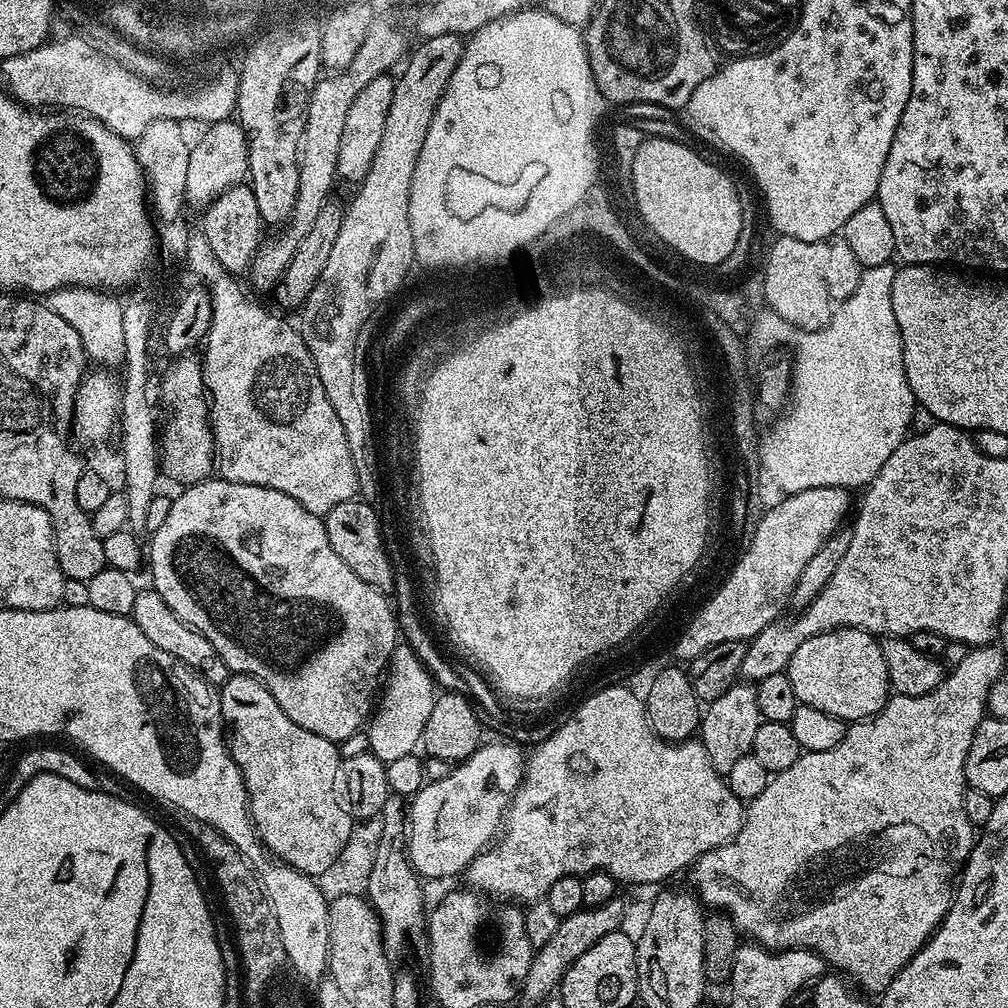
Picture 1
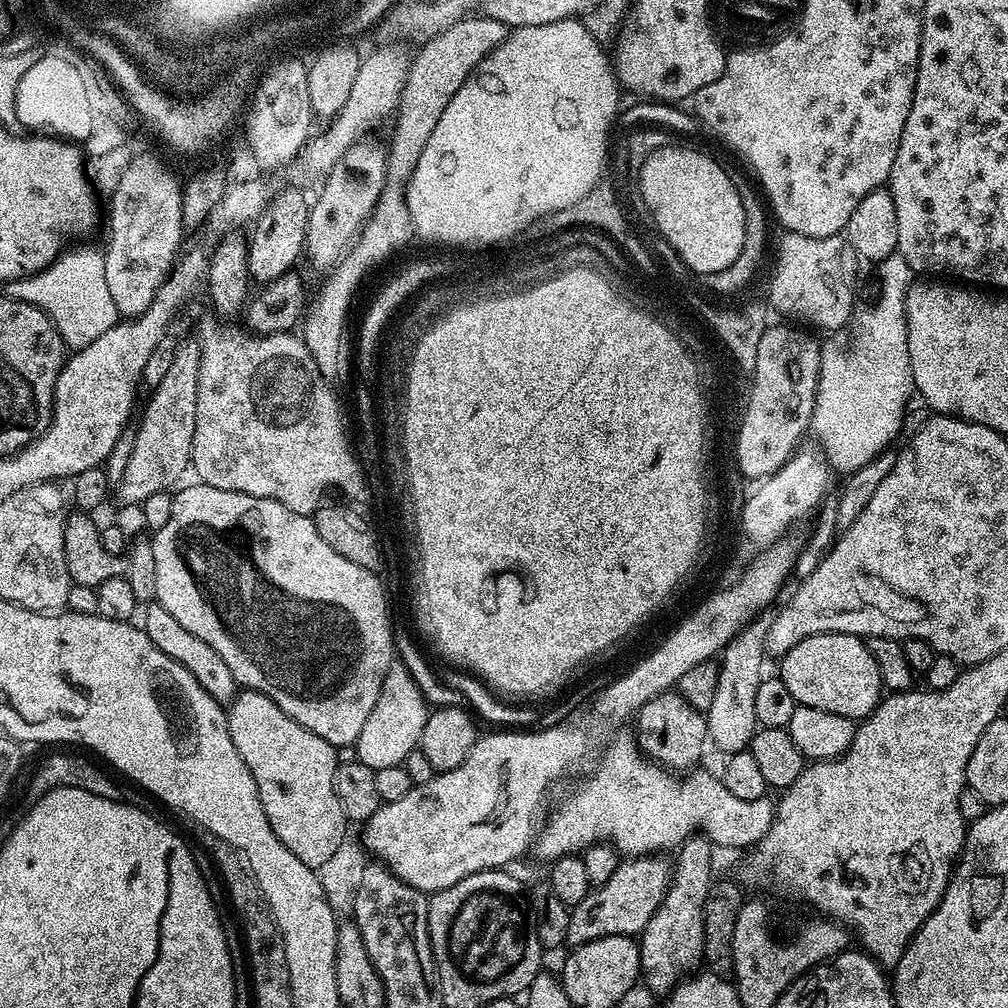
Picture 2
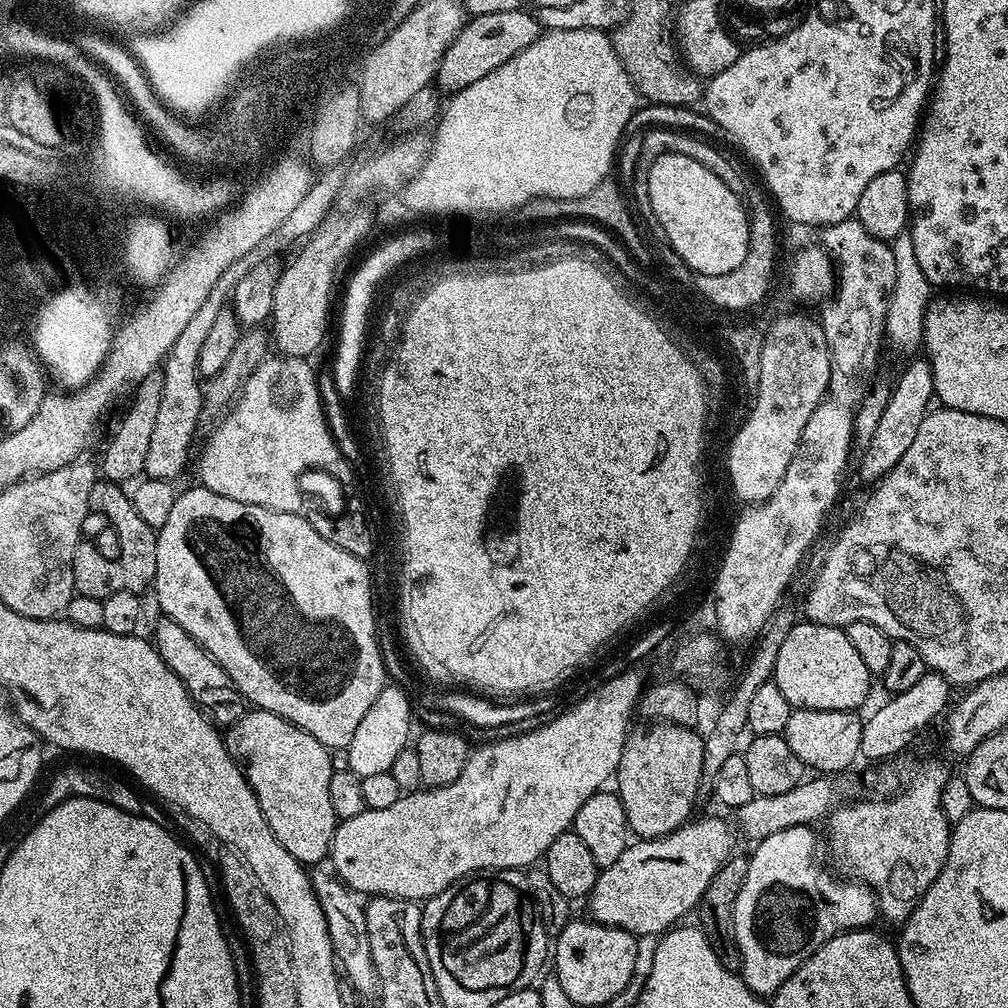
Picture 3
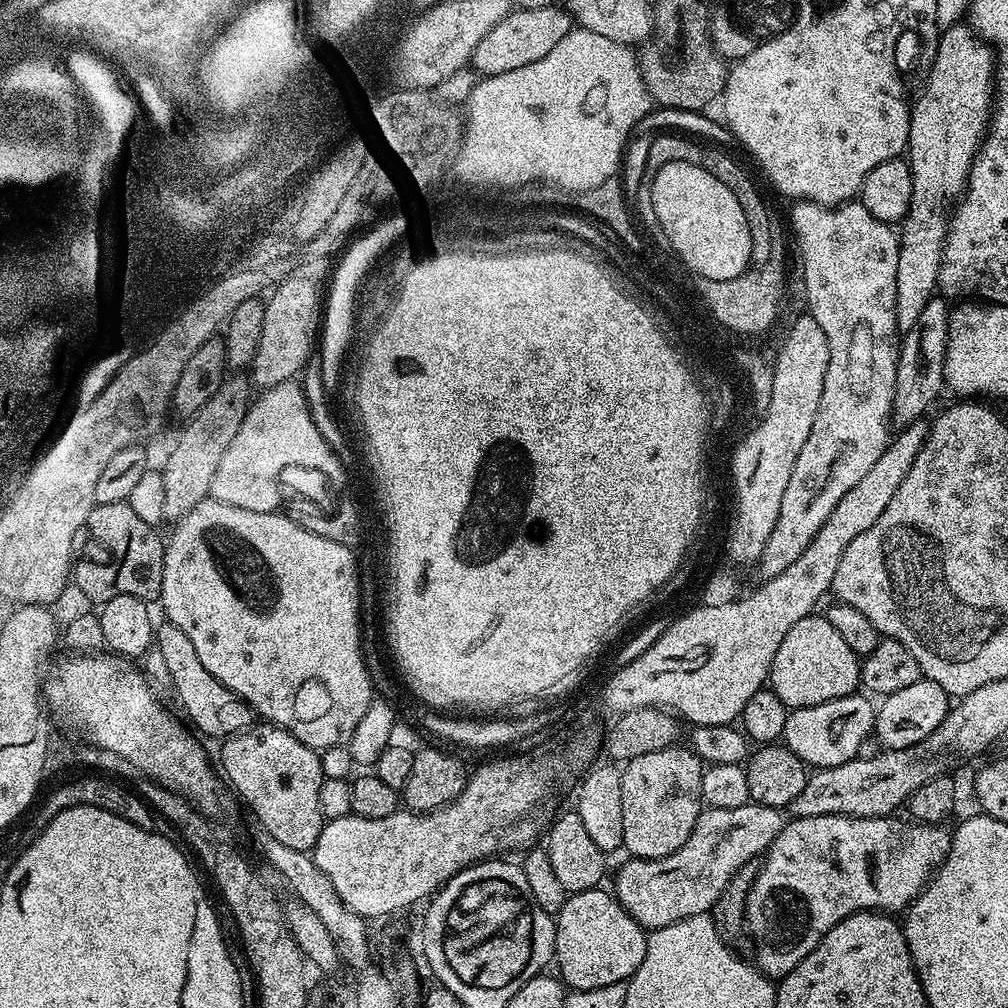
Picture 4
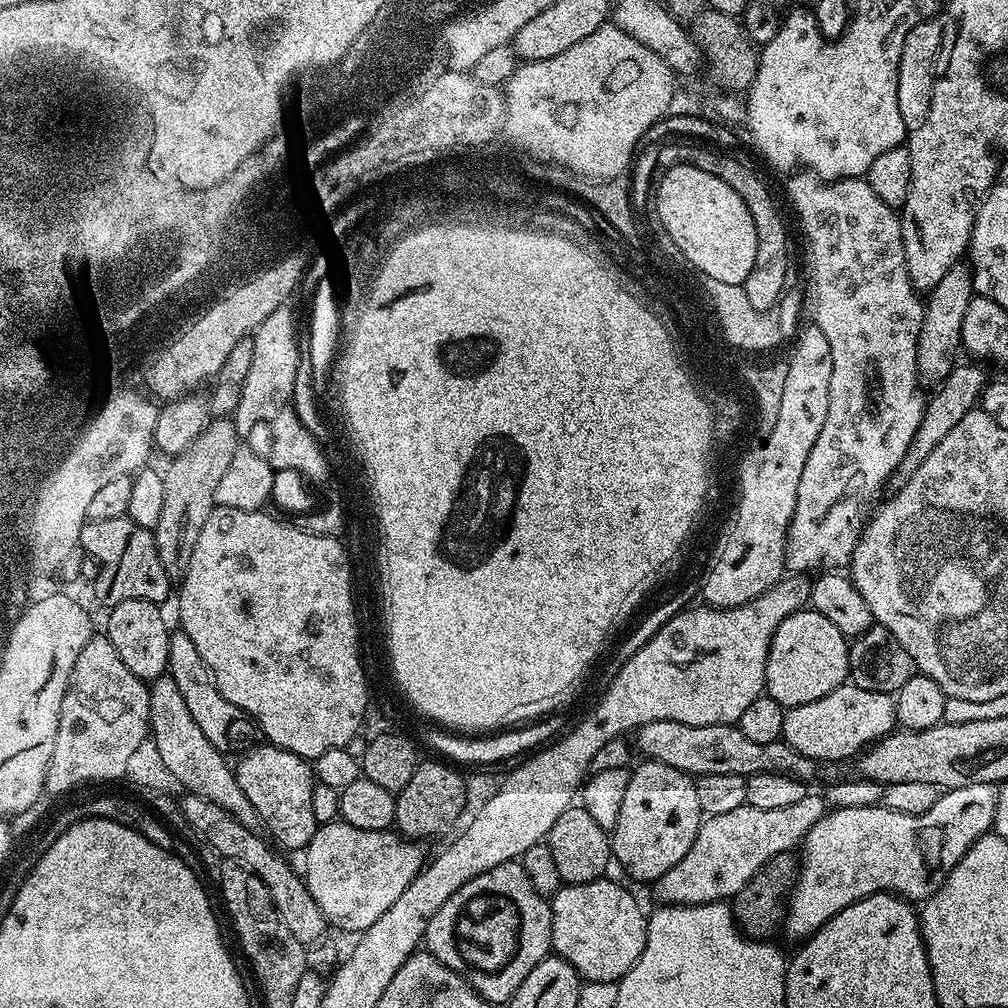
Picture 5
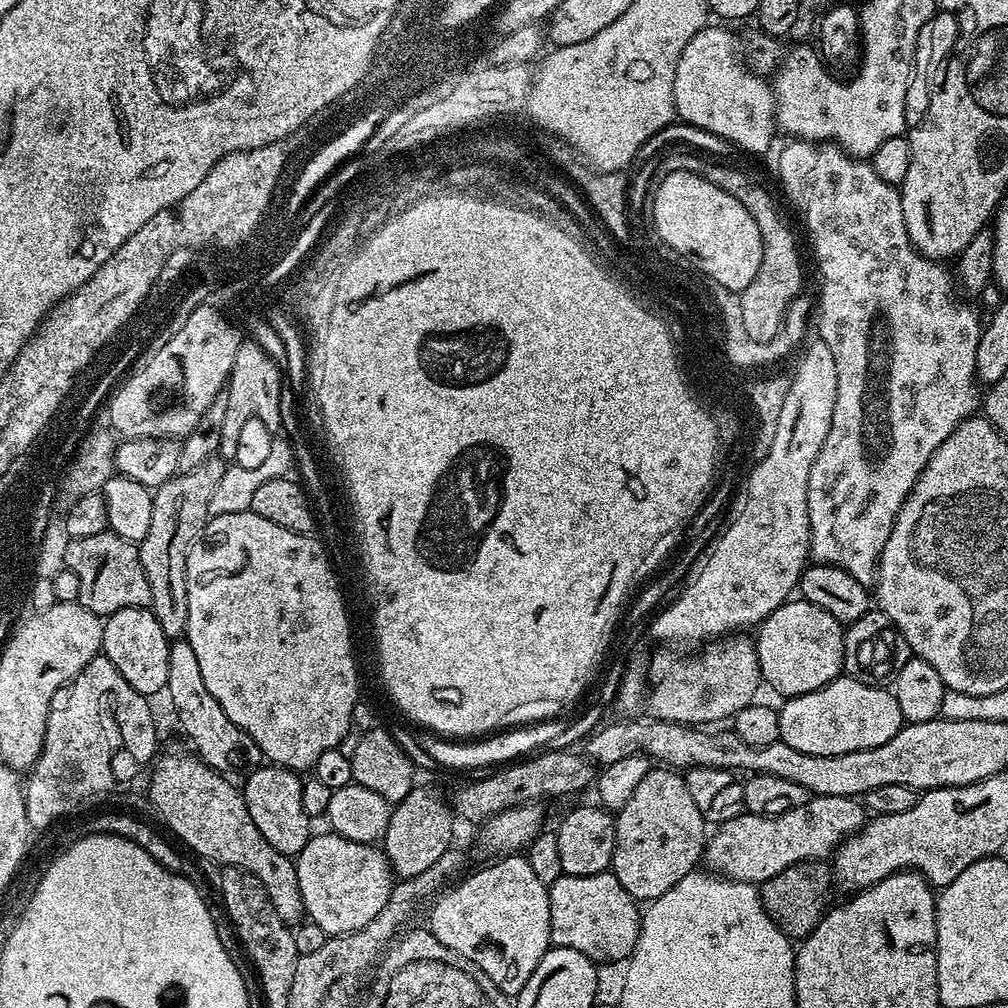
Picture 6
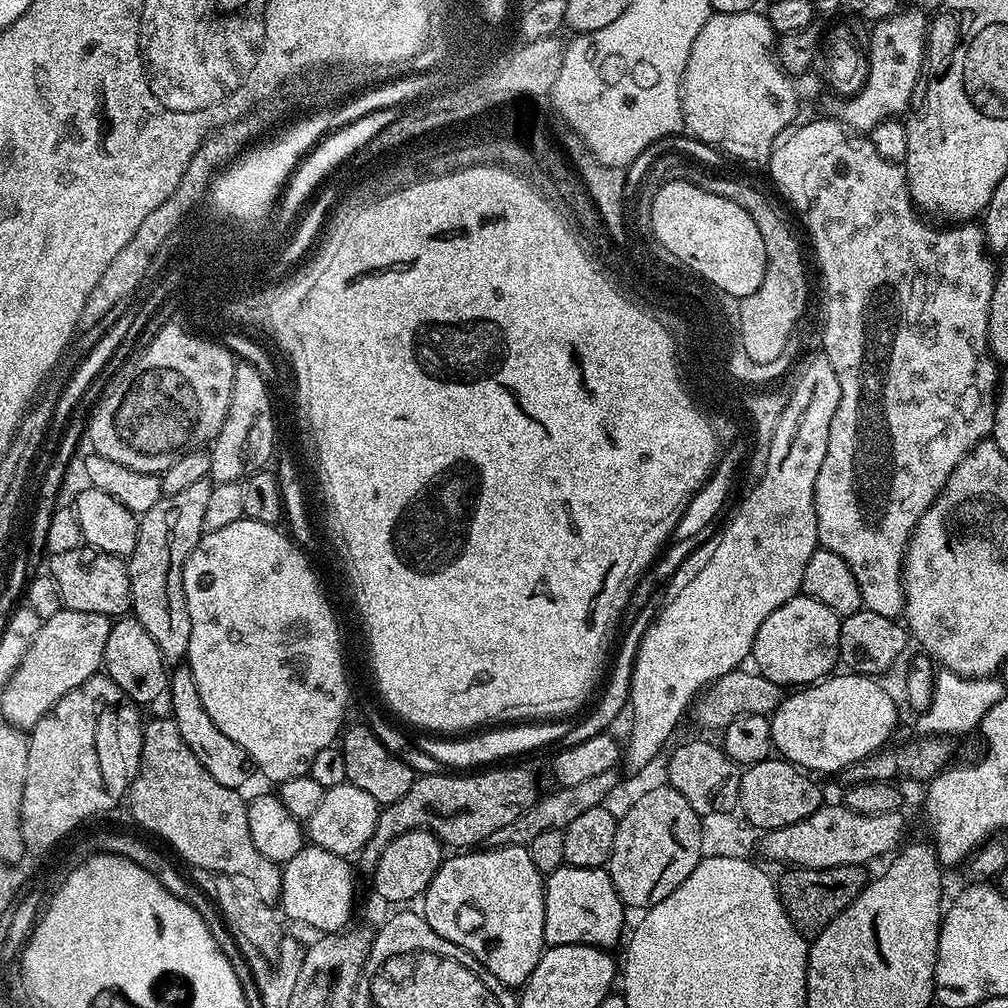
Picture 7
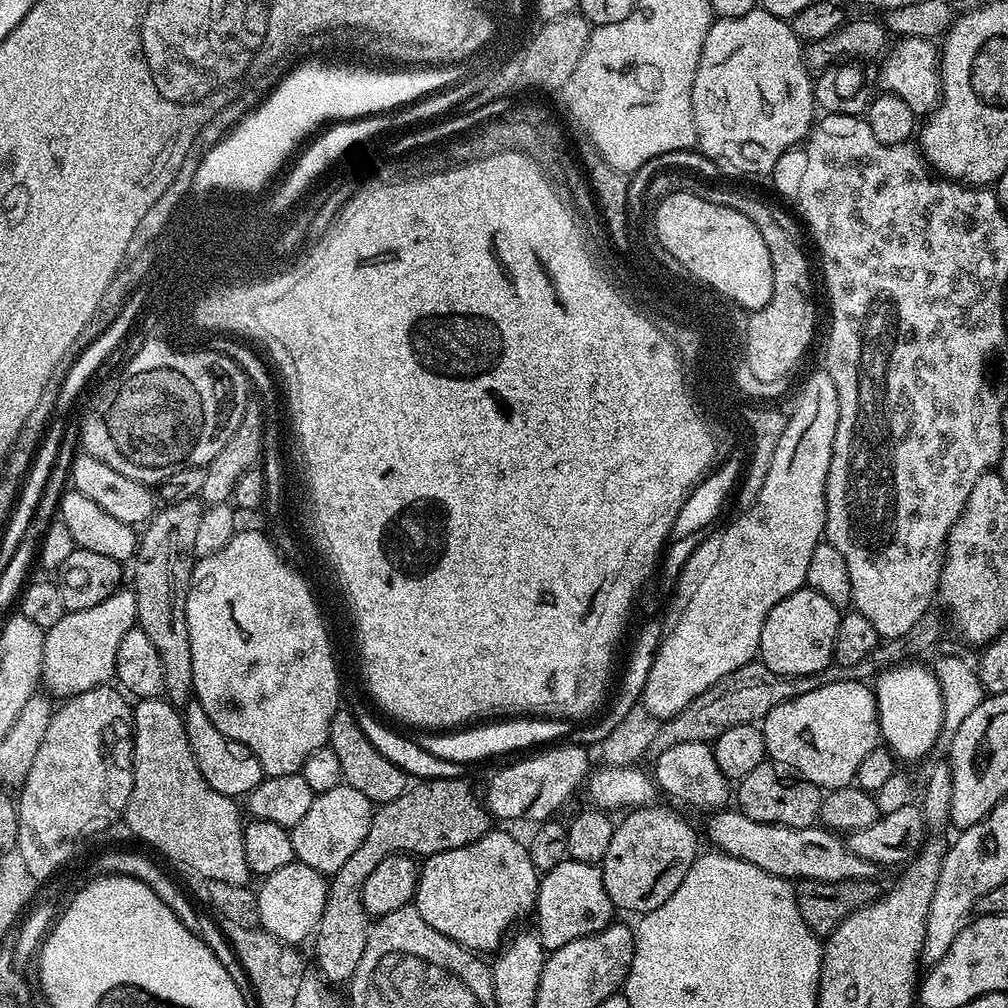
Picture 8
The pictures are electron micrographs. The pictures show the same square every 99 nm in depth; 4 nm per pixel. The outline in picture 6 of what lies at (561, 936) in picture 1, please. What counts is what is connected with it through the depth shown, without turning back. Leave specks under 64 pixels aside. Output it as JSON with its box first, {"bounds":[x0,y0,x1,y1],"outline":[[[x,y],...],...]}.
{"bounds":[704,796,866,885],"outline":[[[812,796],[802,806],[786,810],[777,816],[755,816],[745,811],[730,818],[707,837],[704,856],[711,871],[730,880],[761,885],[774,878],[776,868],[803,864],[806,860],[823,861],[831,857],[840,841],[853,836],[866,823],[866,809],[859,799]]]}

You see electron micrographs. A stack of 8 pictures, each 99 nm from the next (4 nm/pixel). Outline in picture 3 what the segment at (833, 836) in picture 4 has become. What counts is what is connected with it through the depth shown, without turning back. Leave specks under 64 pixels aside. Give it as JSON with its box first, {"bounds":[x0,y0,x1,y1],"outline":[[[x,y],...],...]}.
{"bounds":[732,824,878,998],"outline":[[[806,824],[790,826],[759,841],[748,856],[742,890],[738,890],[738,898],[734,898],[732,929],[740,952],[738,972],[754,994],[765,998],[772,997],[782,982],[786,982],[786,978],[790,978],[790,974],[794,974],[794,970],[801,968],[810,954],[818,950],[818,946],[830,942],[830,938],[839,932],[859,932],[875,925],[872,923],[878,920],[876,893],[864,884],[841,878],[829,867],[825,857],[824,860],[820,857],[820,840],[816,837],[816,830]]]}

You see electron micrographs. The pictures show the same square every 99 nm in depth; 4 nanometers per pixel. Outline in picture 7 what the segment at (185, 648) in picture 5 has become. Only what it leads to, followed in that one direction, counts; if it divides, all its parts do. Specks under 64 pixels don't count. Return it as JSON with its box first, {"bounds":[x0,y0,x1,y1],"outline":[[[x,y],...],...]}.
{"bounds":[166,666,250,789],"outline":[[[176,666],[171,669],[168,677],[168,691],[166,700],[172,703],[170,719],[178,726],[178,734],[182,734],[182,742],[194,750],[194,758],[206,766],[216,781],[222,782],[222,786],[243,789],[243,784],[248,780],[248,768],[250,772],[250,761],[246,750],[238,746],[238,742],[226,738],[218,726],[214,726],[210,714],[206,714],[206,706],[202,706],[202,697],[198,695],[198,685],[194,682],[194,674],[186,666]]]}

